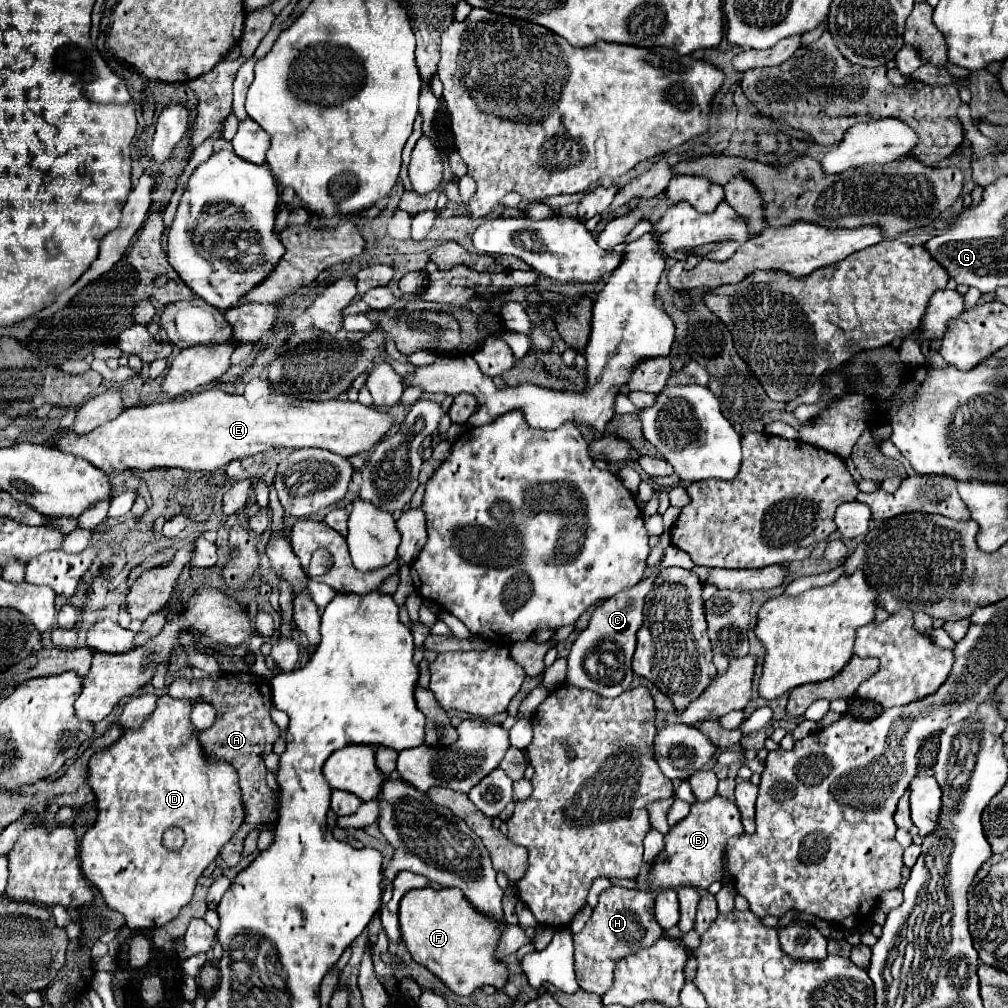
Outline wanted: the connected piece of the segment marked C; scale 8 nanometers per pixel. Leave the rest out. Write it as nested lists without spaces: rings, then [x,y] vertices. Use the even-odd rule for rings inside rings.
[[[669,545],[669,547],[665,549],[663,561],[661,561],[645,579],[641,579],[635,587],[631,587],[631,589],[627,589],[627,591],[619,591],[617,595],[613,595],[611,599],[607,599],[603,605],[599,605],[599,607],[593,611],[591,621],[589,621],[589,627],[579,633],[579,637],[575,639],[575,643],[573,643],[573,647],[571,647],[571,653],[569,653],[569,659],[567,659],[567,661],[569,661],[567,683],[573,683],[573,685],[583,687],[583,689],[591,689],[591,691],[595,691],[595,693],[599,693],[599,695],[603,695],[603,697],[617,697],[617,695],[621,695],[625,689],[629,689],[629,683],[631,683],[631,677],[633,677],[631,657],[633,657],[633,651],[635,651],[635,633],[639,631],[639,627],[641,627],[641,623],[643,623],[643,599],[645,599],[645,595],[649,593],[649,589],[653,587],[653,581],[657,579],[657,575],[661,573],[661,569],[673,567],[673,565],[683,567],[683,569],[693,569],[693,567],[695,567],[695,563],[691,561],[691,557],[689,557],[685,551],[679,551],[675,545]],[[599,641],[613,641],[613,643],[621,645],[621,649],[623,649],[623,655],[625,655],[625,679],[619,681],[619,683],[615,683],[615,685],[605,685],[605,683],[595,681],[595,679],[585,671],[585,667],[583,667],[585,657],[595,649],[595,645],[597,645]]]

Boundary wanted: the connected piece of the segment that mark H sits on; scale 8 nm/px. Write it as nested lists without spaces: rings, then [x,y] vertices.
[[[611,887],[599,897],[599,903],[593,909],[593,915],[585,923],[583,931],[573,935],[575,973],[577,973],[577,983],[583,991],[605,995],[605,991],[613,985],[613,969],[617,959],[653,945],[659,939],[659,935],[663,935],[663,929],[655,923],[653,903],[655,897],[651,889]]]

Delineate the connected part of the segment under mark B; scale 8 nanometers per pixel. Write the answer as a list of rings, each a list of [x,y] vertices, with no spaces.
[[[711,797],[709,801],[697,801],[691,805],[691,813],[669,829],[665,835],[665,849],[659,853],[651,867],[651,887],[653,889],[679,889],[695,887],[707,889],[711,883],[723,879],[723,857],[725,847],[731,837],[743,833],[739,809],[733,801],[725,797]]]

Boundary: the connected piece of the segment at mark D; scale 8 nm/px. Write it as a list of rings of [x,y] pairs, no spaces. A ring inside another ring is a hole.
[[[159,697],[157,709],[139,731],[125,731],[119,741],[95,753],[89,763],[89,785],[95,791],[99,815],[95,825],[81,839],[81,871],[101,891],[105,903],[127,919],[127,927],[131,929],[155,929],[173,921],[181,907],[193,897],[201,873],[213,863],[219,849],[245,819],[237,771],[225,761],[209,763],[205,759],[197,739],[199,731],[189,719],[191,707],[187,699]],[[173,825],[185,831],[185,843],[177,851],[161,843],[165,829]]]

